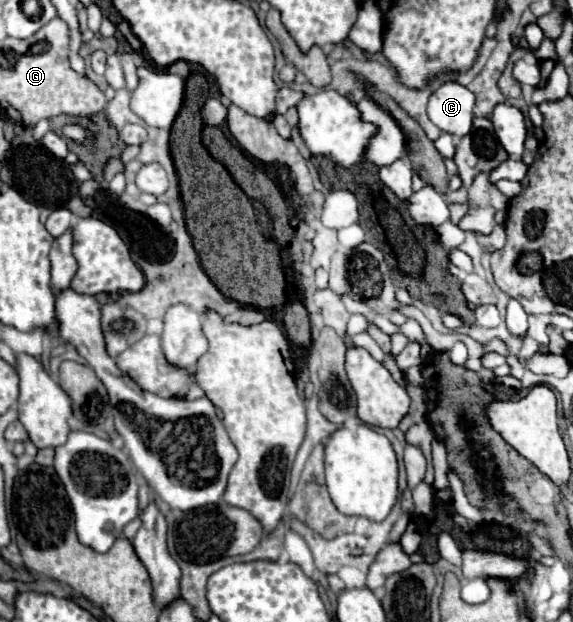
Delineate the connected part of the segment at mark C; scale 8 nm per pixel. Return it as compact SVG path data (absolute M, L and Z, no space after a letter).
M444 83L430 95L428 117L442 131L464 137L472 129L474 119L474 93L458 83Z

